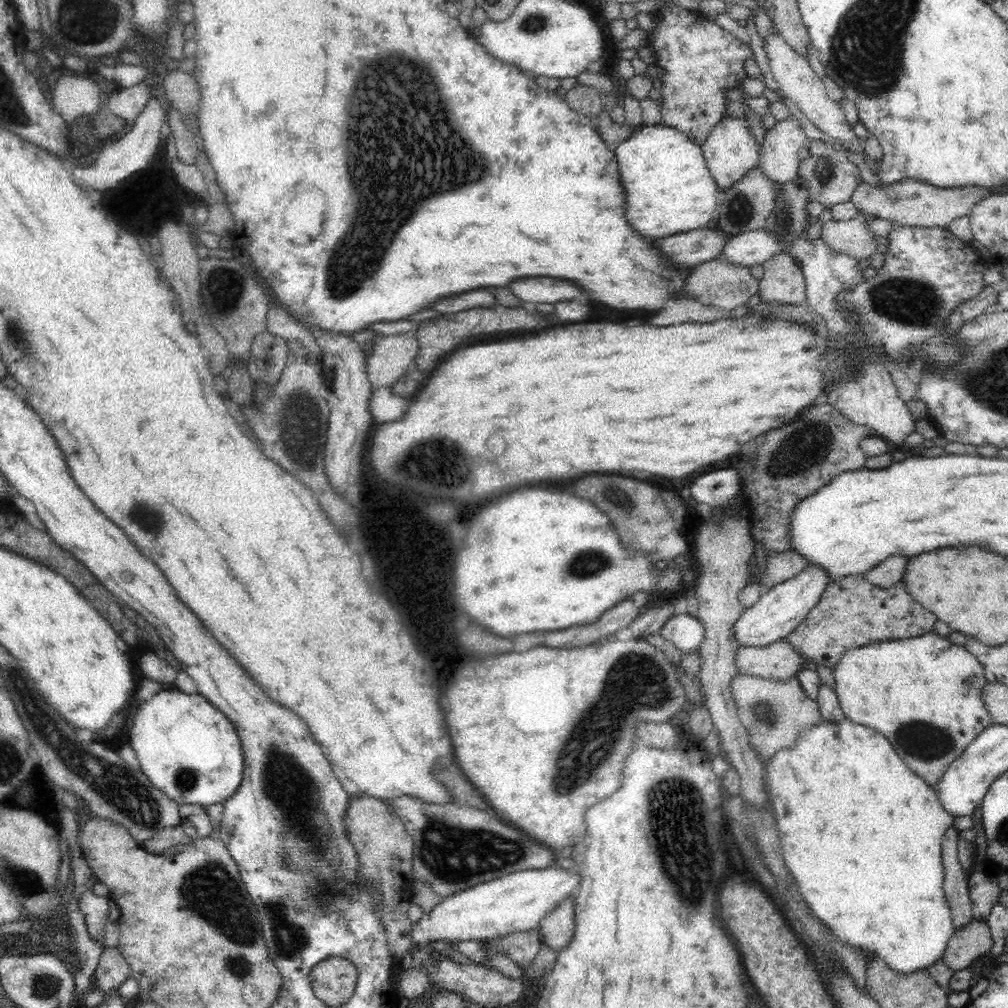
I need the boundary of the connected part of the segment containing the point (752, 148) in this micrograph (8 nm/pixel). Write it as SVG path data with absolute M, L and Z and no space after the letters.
M746 115L722 117L711 130L708 138L701 144L706 164L718 185L719 190L726 190L731 184L739 181L748 170L759 162L758 140L750 130Z

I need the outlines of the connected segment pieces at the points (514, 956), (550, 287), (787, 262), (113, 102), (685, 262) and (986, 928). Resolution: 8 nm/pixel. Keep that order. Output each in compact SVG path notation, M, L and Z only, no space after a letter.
M539 930L528 933L517 933L508 937L494 938L486 943L491 944L496 950L500 950L514 963L520 965L532 964L537 958L538 951L542 945L542 938Z
M528 278L516 280L510 284L510 292L528 303L540 303L552 306L558 301L569 301L578 298L582 292L575 284L565 280L546 280L546 278Z
M776 254L764 262L765 273L759 282L760 302L779 302L784 306L805 304L804 277L799 265L787 254Z
M143 83L136 84L132 88L124 88L114 93L106 108L125 122L135 122L150 96L150 87L148 89Z
M704 227L655 240L655 244L681 269L718 259L731 237L726 231Z
M973 919L962 930L955 930L947 943L943 957L947 967L954 972L968 969L994 946L989 920Z

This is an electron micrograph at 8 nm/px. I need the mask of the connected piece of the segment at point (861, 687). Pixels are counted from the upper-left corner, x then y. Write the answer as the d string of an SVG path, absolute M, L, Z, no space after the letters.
M929 632L920 638L899 638L847 650L833 669L835 691L846 718L884 734L908 768L931 787L940 782L948 766L964 754L971 742L994 722L986 710L982 690L988 679L982 663L962 646Z

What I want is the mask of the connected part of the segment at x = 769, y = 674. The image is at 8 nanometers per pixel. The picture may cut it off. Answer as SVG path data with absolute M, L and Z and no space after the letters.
M787 640L764 648L740 648L736 653L740 673L762 677L770 682L788 682L804 668L804 658Z

